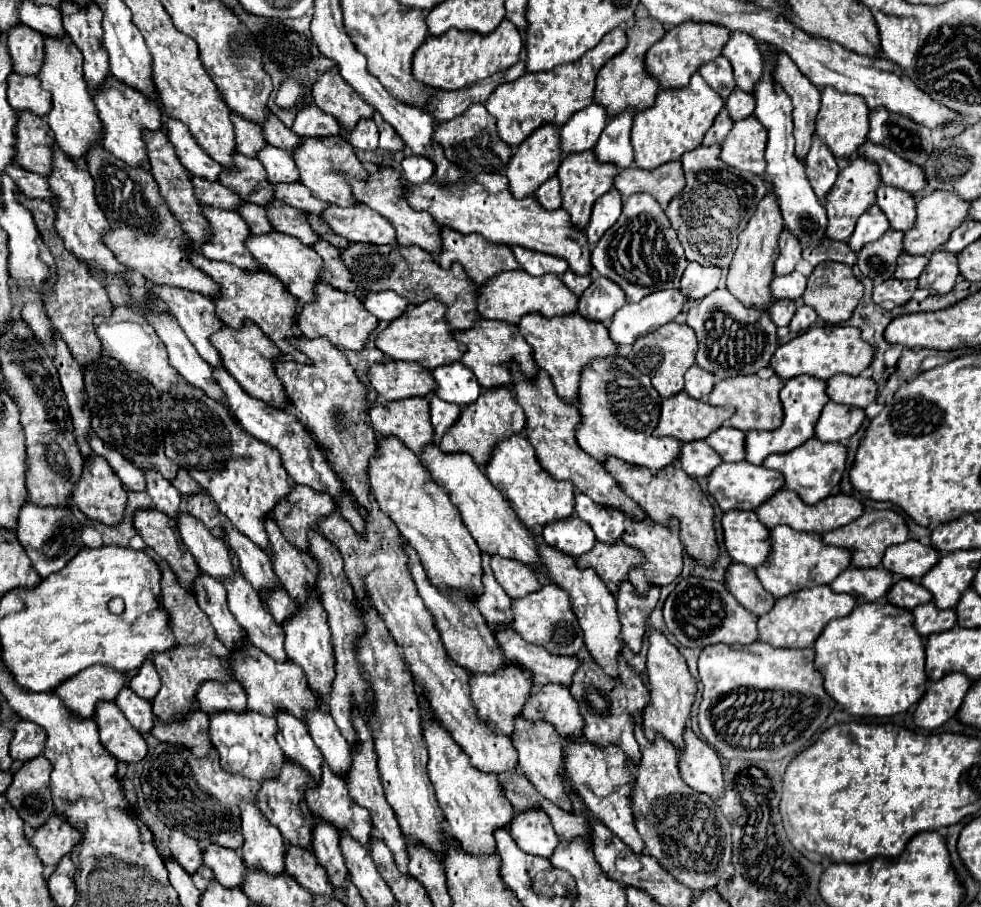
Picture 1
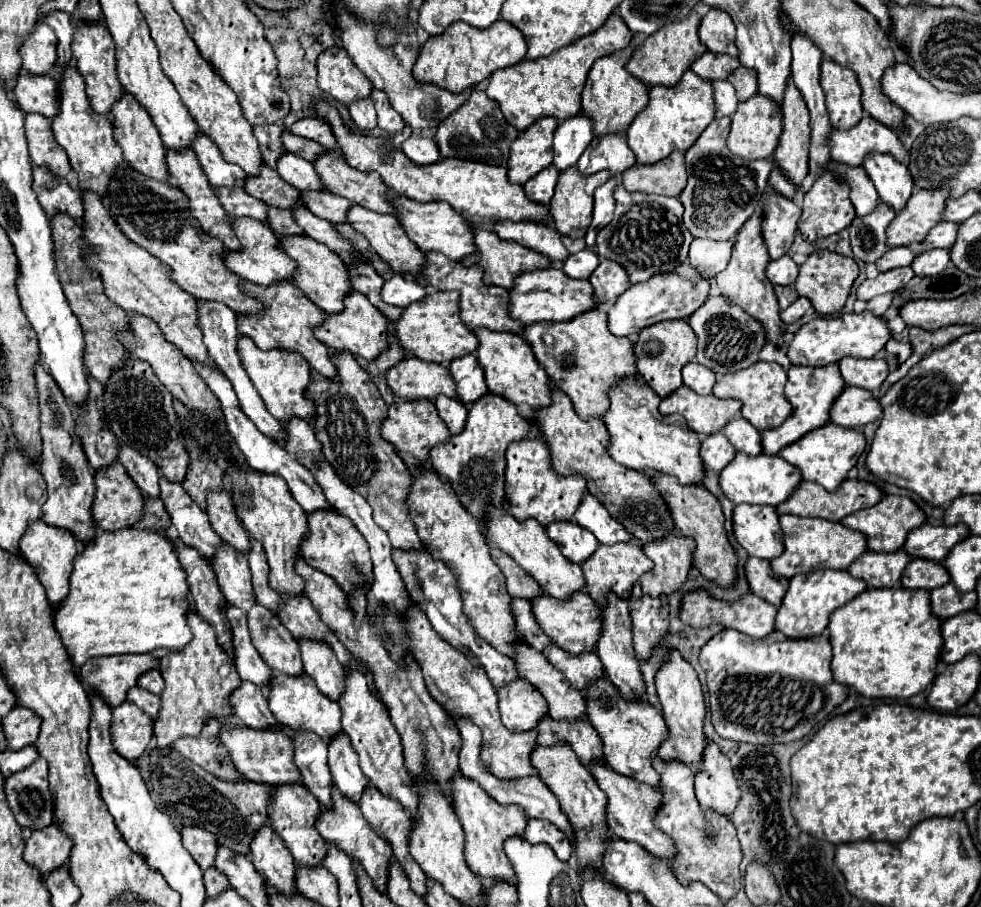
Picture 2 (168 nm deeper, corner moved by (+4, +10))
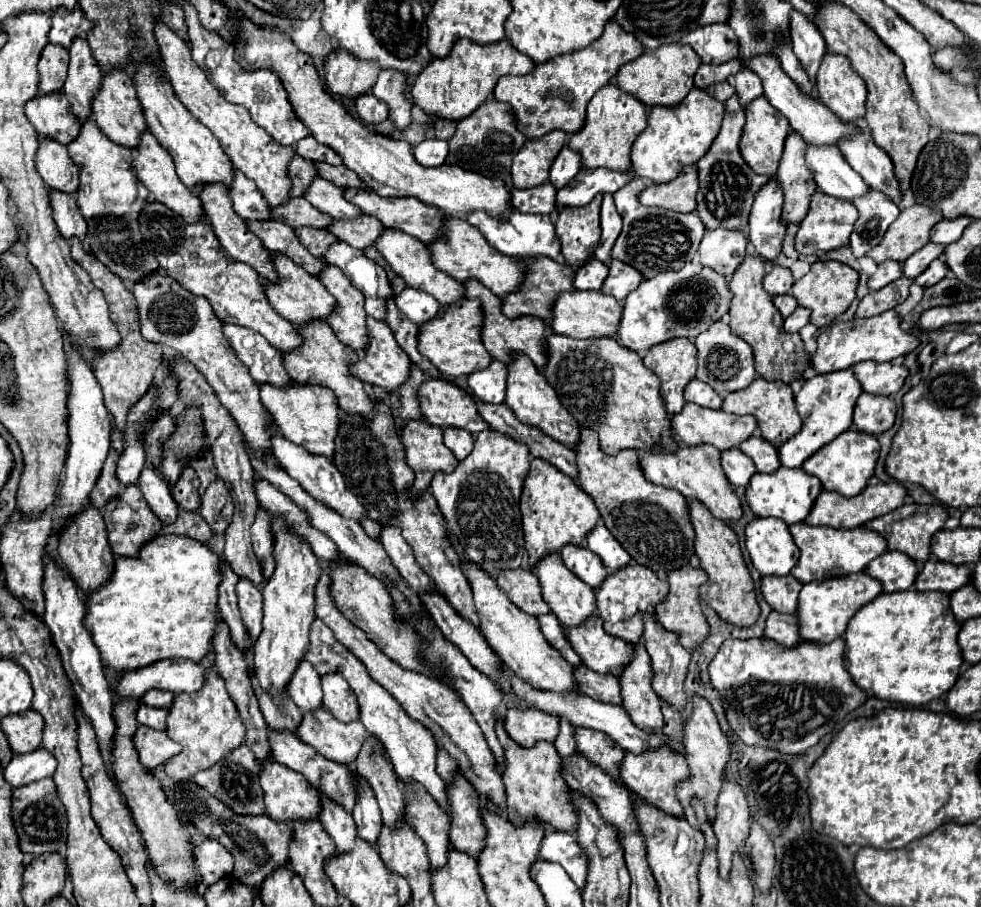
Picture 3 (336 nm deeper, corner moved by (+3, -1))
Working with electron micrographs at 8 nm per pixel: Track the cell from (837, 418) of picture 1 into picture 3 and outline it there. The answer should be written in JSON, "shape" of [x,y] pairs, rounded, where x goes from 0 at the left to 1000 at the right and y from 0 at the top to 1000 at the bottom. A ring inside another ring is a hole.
{"shape":[[[879,433],[871,449],[869,471],[885,480],[901,477],[911,469],[913,453],[915,449],[907,438]]]}

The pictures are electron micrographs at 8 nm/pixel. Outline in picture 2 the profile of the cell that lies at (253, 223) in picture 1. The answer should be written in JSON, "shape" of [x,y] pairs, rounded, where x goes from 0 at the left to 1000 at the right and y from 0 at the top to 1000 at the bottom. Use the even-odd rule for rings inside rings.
{"shape":[[[274,229],[274,251],[282,260],[307,260],[311,258],[307,249],[299,243],[299,234],[286,232],[286,229]]]}

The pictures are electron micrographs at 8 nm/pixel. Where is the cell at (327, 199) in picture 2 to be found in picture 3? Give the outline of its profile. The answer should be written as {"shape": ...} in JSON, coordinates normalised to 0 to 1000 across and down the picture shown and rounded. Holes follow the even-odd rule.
{"shape":[[[365,237],[361,241],[343,241],[332,250],[340,261],[355,268],[357,272],[373,275],[381,268],[381,264],[389,257],[391,248],[377,237]]]}

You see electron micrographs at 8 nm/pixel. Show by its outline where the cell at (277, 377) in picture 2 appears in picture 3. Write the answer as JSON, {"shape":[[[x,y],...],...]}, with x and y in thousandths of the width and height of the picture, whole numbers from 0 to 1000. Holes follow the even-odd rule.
{"shape":[[[265,422],[265,440],[273,455],[277,458],[283,473],[306,493],[322,502],[336,504],[340,497],[340,480],[345,473],[345,444],[340,433],[328,424],[308,424],[298,422],[294,427],[279,427],[275,422]]]}

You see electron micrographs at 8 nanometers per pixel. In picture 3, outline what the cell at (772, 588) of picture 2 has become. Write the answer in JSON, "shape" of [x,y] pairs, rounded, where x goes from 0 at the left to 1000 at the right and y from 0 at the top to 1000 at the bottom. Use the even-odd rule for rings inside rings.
{"shape":[[[805,634],[777,636],[777,643],[775,643],[775,652],[777,652],[781,665],[789,674],[795,674],[795,676],[809,676],[811,674],[815,647],[818,647],[818,643]]]}

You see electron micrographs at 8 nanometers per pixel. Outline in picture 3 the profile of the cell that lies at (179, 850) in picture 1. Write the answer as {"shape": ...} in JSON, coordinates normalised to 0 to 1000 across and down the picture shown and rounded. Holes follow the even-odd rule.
{"shape":[[[212,925],[198,934],[198,954],[206,967],[204,976],[212,978],[212,976],[220,974],[222,969],[234,965],[239,949],[228,932],[224,932],[218,925]]]}

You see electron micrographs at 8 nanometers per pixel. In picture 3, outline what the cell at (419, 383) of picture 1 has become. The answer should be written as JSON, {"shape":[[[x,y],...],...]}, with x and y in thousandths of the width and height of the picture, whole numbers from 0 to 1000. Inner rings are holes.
{"shape":[[[455,418],[432,420],[426,429],[426,447],[432,462],[446,471],[469,471],[479,477],[487,477],[499,471],[487,458],[483,440],[479,440],[473,429]]]}

